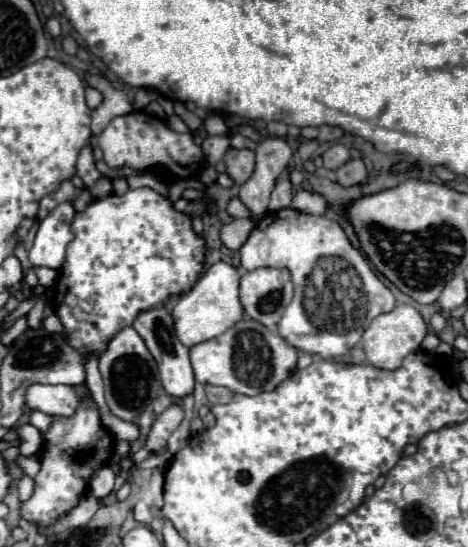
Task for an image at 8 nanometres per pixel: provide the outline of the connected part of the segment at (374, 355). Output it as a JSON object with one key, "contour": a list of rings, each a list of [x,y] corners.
{"contour":[[[396,305],[390,313],[378,315],[362,335],[364,353],[368,357],[368,363],[380,369],[398,369],[406,355],[420,349],[420,343],[426,337],[426,333],[428,333],[428,327],[422,315],[412,305]]]}

